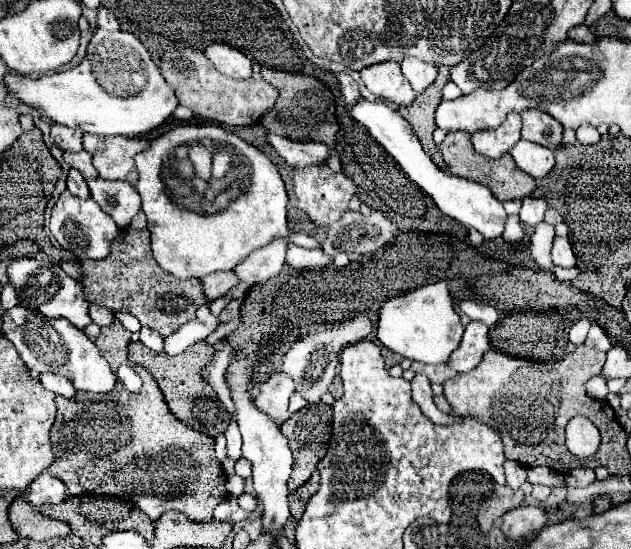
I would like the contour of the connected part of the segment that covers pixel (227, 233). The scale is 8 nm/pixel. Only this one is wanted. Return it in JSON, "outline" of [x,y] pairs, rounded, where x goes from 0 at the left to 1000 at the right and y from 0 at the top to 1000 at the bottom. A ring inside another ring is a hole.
{"outline":[[[293,228],[277,231],[274,239],[249,250],[239,257],[239,268],[214,286],[214,301],[220,311],[220,330],[214,344],[220,348],[227,362],[227,384],[233,392],[233,417],[239,424],[239,454],[246,475],[271,501],[284,508],[300,505],[325,505],[341,494],[360,494],[369,490],[376,479],[382,479],[395,461],[404,454],[414,454],[423,446],[423,439],[433,439],[436,432],[455,432],[469,446],[507,454],[509,444],[483,424],[468,424],[455,412],[455,348],[445,330],[445,319],[439,315],[439,304],[426,293],[420,279],[404,271],[401,264],[388,260],[369,242],[360,242],[357,235],[334,235],[328,228]],[[287,235],[287,239],[281,239]],[[306,257],[334,257],[357,260],[369,268],[379,282],[385,282],[395,297],[395,319],[385,322],[385,341],[376,337],[376,362],[363,362],[357,377],[350,377],[353,366],[344,362],[344,370],[322,370],[319,377],[309,373],[309,381],[300,381],[300,359],[284,355],[265,355],[261,333],[255,322],[258,297],[271,279],[293,260]]]}

